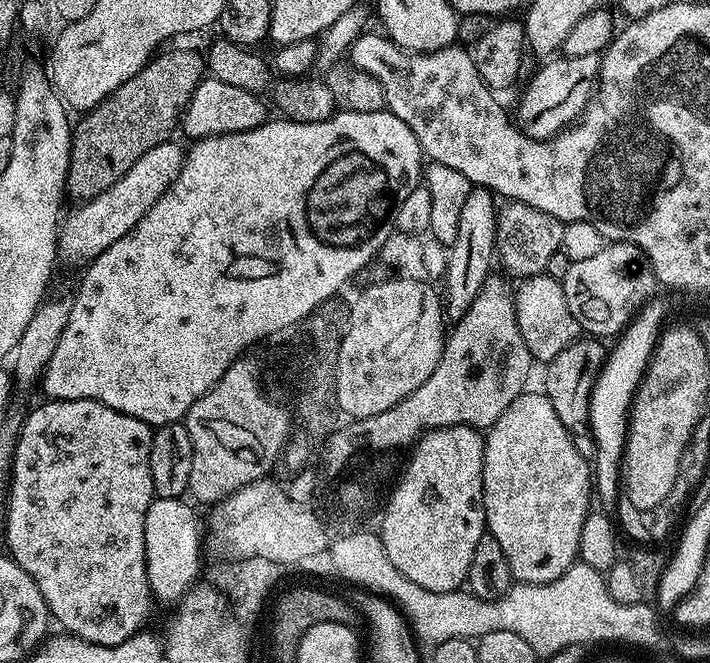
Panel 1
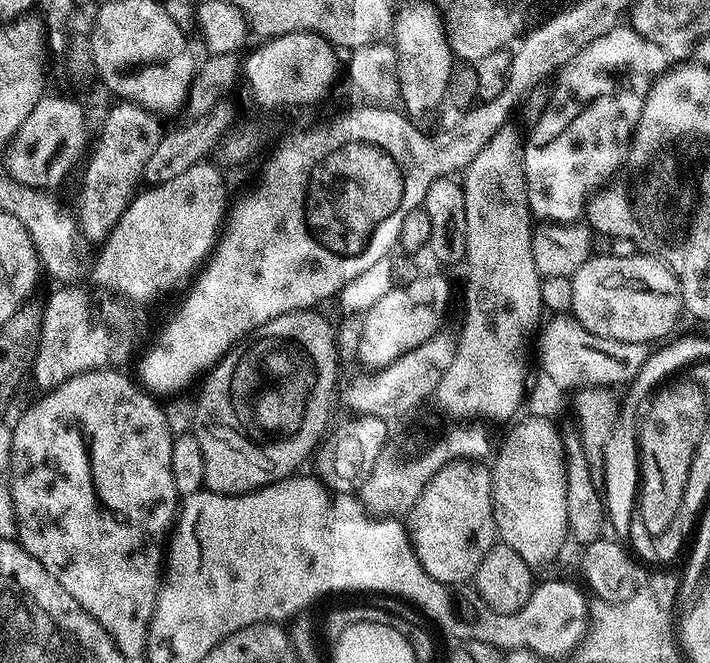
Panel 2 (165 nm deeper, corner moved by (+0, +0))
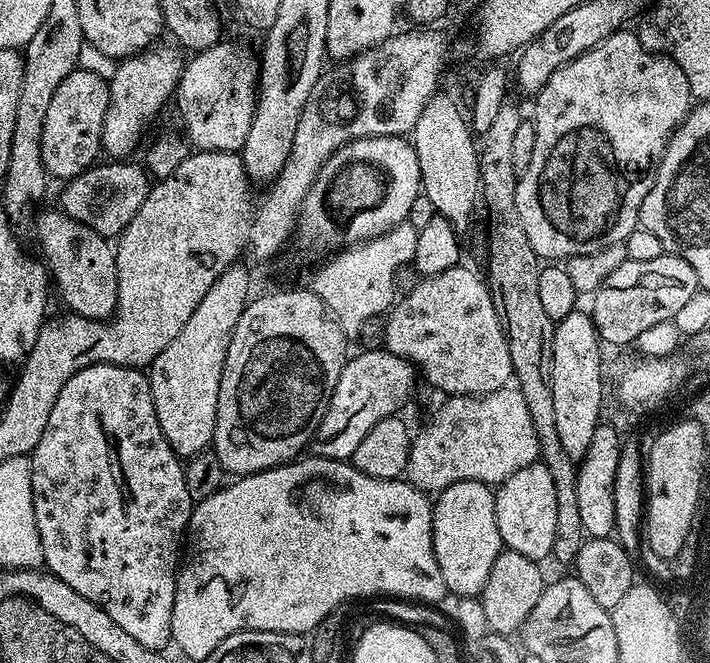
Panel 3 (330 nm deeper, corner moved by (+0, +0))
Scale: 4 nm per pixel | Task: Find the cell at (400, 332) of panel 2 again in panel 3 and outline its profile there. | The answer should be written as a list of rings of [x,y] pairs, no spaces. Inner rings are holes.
[[[457,266],[446,270],[442,274],[434,274],[433,276],[425,276],[416,284],[404,297],[397,299],[393,303],[390,311],[387,313],[386,319],[388,321],[384,324],[384,344],[383,347],[387,349],[391,355],[400,356],[403,360],[408,360],[414,365],[421,377],[424,376],[437,388],[438,391],[444,392],[448,396],[479,396],[486,392],[493,392],[499,388],[509,387],[510,381],[513,379],[512,363],[510,362],[510,352],[508,350],[508,340],[504,336],[504,327],[500,325],[500,315],[492,301],[492,292],[488,289],[485,277],[480,276],[472,268],[464,268],[465,266]]]

